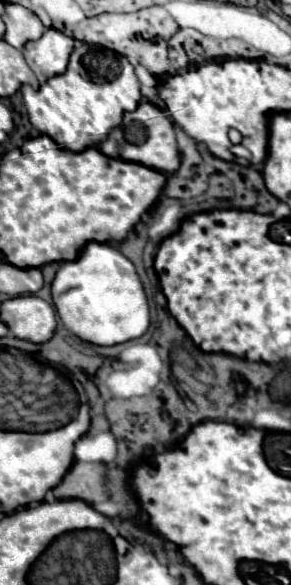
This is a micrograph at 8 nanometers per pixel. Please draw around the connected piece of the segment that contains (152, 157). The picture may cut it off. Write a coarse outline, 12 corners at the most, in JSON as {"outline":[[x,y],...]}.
{"outline":[[142,102],[100,144],[106,156],[172,174],[170,116]]}

